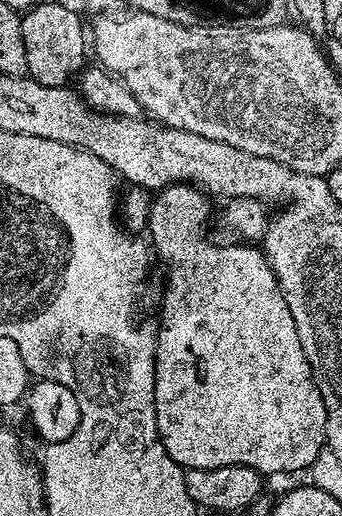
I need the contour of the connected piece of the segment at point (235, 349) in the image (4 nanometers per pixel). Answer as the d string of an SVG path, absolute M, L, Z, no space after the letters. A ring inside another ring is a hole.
M177 184L166 185L164 188L157 190L153 194L150 203L150 218L148 220L148 233L154 236L154 249L162 257L170 257L170 270L166 273L166 290L162 293L162 310L158 313L158 333L154 337L154 425L158 429L158 437L162 441L164 451L168 451L168 455L174 460L175 465L181 465L183 470L200 469L200 468L218 468L228 467L229 464L242 464L244 467L252 468L261 475L267 473L294 473L297 469L302 471L309 470L317 453L324 449L324 438L326 436L326 412L324 411L324 399L320 399L320 391L314 382L312 371L308 367L308 363L304 359L304 351L300 347L300 335L296 335L296 323L292 323L292 311L288 311L288 303L284 299L284 295L278 286L276 275L272 271L272 267L266 262L265 252L261 248L255 247L250 243L225 243L226 245L213 245L210 241L201 241L198 238L198 232L206 225L206 220L211 220L212 205L208 202L207 194L201 189L193 188L189 185Z

